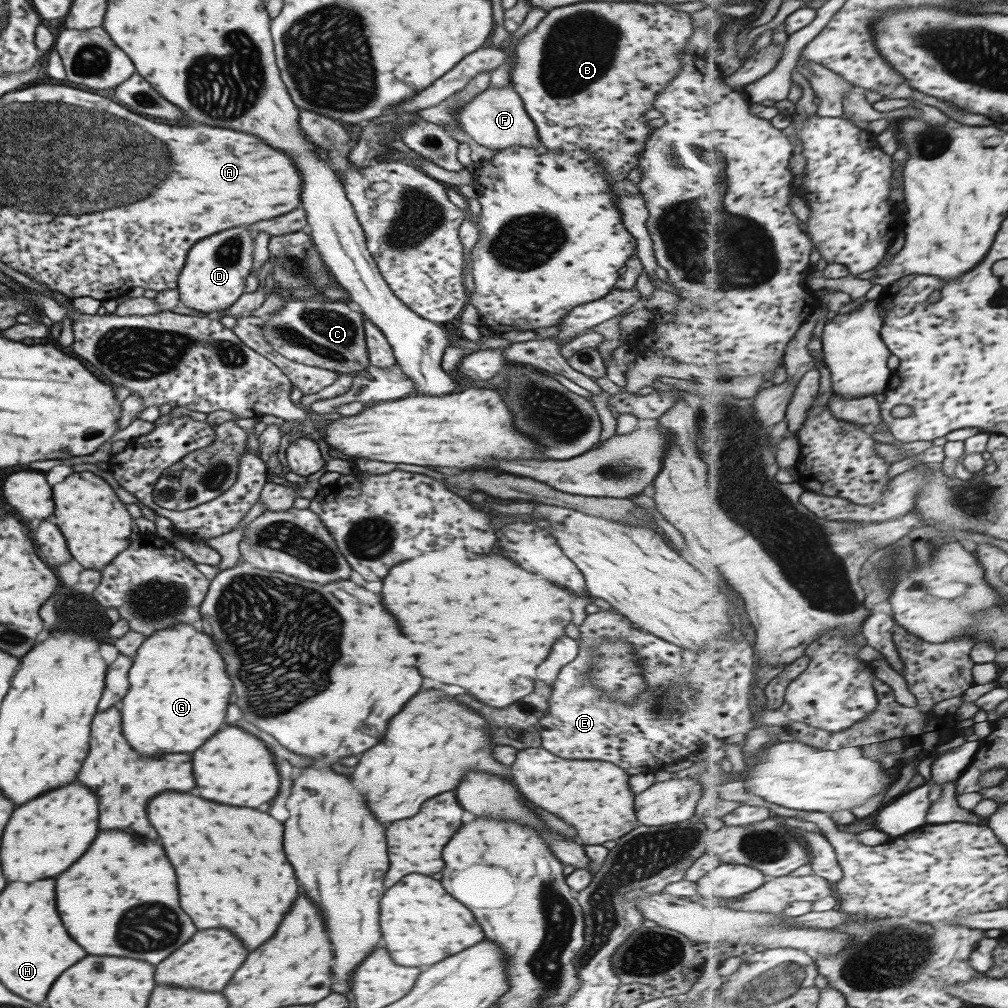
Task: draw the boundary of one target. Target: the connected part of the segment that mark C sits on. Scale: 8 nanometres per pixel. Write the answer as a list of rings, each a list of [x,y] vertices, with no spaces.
[[[287,299],[283,307],[274,315],[269,315],[262,324],[264,341],[272,346],[274,351],[289,360],[322,369],[329,369],[339,374],[356,374],[369,365],[368,350],[364,341],[364,328],[361,314],[350,310],[343,300],[297,301]]]

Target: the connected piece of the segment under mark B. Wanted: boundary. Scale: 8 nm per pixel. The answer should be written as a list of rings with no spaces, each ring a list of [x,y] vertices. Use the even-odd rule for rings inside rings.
[[[587,1],[567,6],[559,6],[548,10],[535,28],[527,32],[526,35],[523,35],[523,37],[518,40],[517,44],[515,44],[515,49],[511,51],[511,56],[515,62],[513,62],[512,69],[510,69],[509,72],[509,84],[511,84],[513,90],[522,100],[527,116],[530,116],[530,119],[535,125],[538,140],[547,150],[561,150],[561,148],[565,148],[567,130],[569,130],[569,128],[577,128],[577,130],[579,130],[579,132],[577,132],[577,138],[579,138],[577,146],[589,150],[599,161],[599,164],[603,165],[604,175],[608,180],[607,184],[615,186],[616,183],[626,178],[632,168],[636,167],[640,152],[644,147],[644,142],[648,138],[657,135],[658,131],[647,124],[648,120],[643,117],[643,113],[653,108],[656,94],[658,94],[660,90],[664,90],[681,68],[679,55],[683,55],[685,46],[688,46],[691,52],[702,51],[708,48],[706,41],[710,28],[710,20],[711,14],[698,8],[691,7],[690,10],[685,13],[681,10],[673,9],[672,5],[661,3]]]

